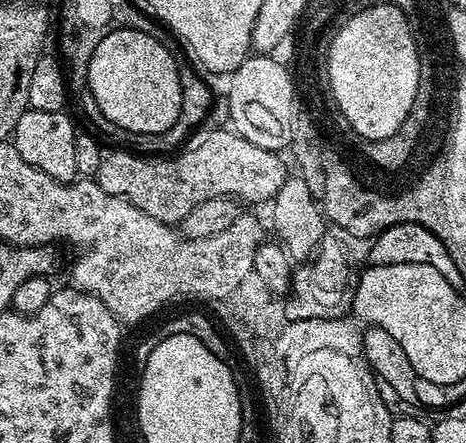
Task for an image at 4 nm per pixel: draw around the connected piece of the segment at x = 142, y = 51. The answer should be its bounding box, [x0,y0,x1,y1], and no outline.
[86,29,182,132]

